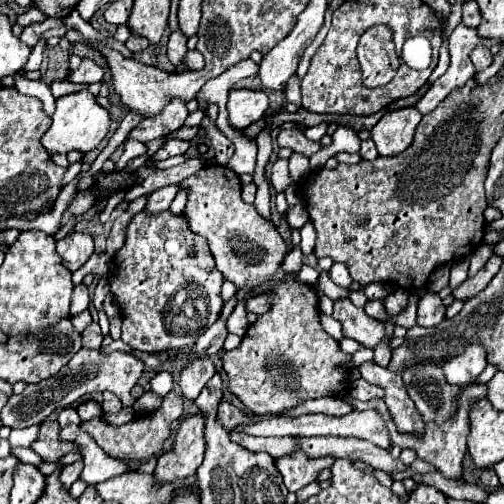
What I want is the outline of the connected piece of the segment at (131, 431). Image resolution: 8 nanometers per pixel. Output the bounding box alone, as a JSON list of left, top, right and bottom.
[87,392,183,460]

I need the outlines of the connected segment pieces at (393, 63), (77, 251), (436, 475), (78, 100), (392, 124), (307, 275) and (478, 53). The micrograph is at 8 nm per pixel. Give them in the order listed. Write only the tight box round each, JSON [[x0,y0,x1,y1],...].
[[357,25,399,88],[57,232,93,272],[411,472,487,502],[41,90,109,154],[371,108,421,156],[297,264,319,284],[469,46,493,72]]

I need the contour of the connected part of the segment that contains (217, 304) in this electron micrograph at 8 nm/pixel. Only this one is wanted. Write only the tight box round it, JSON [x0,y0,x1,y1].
[109,212,223,352]

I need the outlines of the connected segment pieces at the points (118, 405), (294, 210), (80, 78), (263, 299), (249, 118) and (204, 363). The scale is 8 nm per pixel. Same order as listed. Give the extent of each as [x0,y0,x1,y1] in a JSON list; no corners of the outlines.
[[102,392,123,413],[287,200,309,230],[69,60,103,84],[247,296,271,314],[227,88,269,130],[181,360,215,400]]

